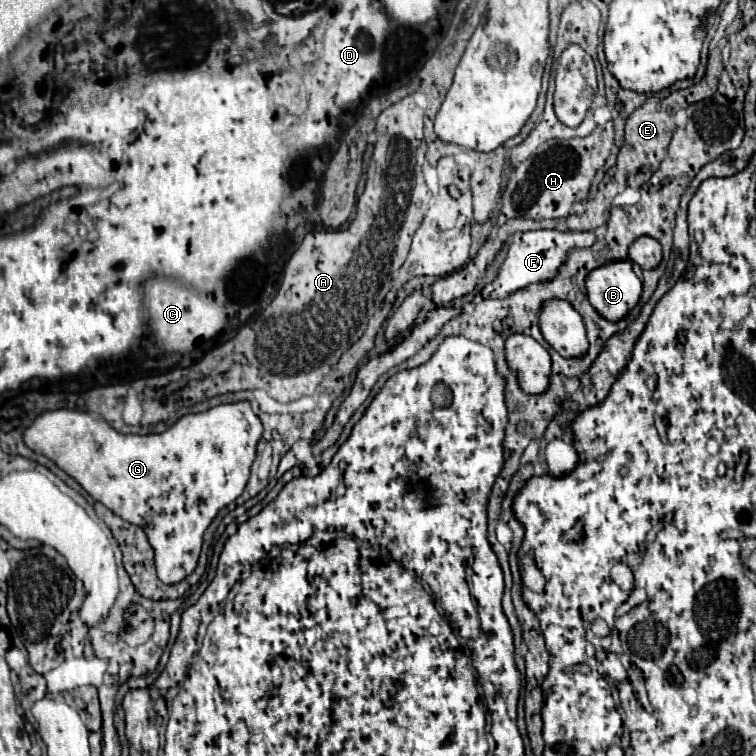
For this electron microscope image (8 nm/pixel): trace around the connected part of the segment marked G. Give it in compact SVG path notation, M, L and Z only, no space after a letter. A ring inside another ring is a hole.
M249 402L221 404L201 414L187 414L163 434L127 436L115 432L107 422L97 422L89 412L51 410L43 412L23 432L23 442L37 454L53 460L63 472L75 478L85 492L121 518L141 526L155 550L157 576L165 584L179 584L197 568L203 534L221 508L241 496L249 468L255 458L255 446L263 426L253 414Z

